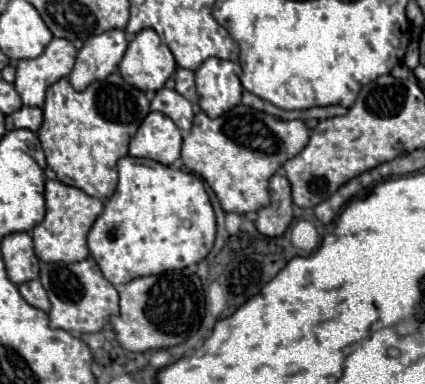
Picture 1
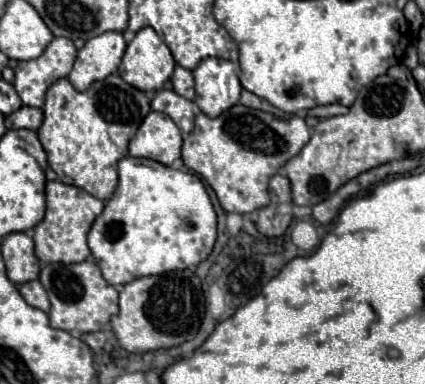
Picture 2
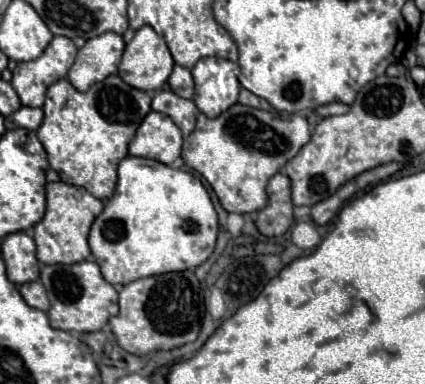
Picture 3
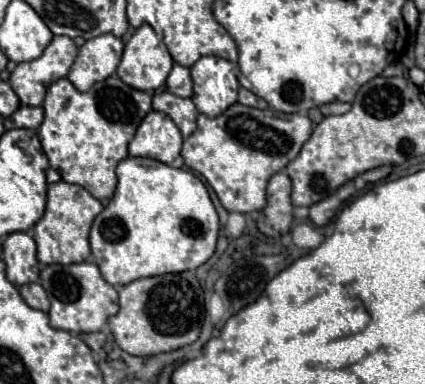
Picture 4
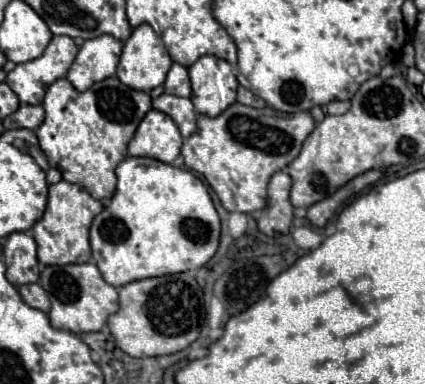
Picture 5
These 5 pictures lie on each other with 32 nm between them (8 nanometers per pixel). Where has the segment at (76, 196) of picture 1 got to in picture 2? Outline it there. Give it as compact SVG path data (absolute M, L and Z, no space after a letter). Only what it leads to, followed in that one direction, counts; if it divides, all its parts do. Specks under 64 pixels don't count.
M48 182L46 184L46 216L44 220L34 226L34 244L36 244L36 256L44 264L74 264L84 262L90 258L90 250L86 244L88 230L96 216L102 212L104 202L94 198L82 188L68 186L62 182Z

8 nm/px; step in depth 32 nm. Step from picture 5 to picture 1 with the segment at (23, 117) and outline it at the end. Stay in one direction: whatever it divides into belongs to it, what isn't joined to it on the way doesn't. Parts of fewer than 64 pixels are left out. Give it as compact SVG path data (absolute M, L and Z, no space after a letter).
M22 106L20 110L12 112L6 116L6 130L16 130L16 128L28 128L36 132L42 124L42 110L32 108L32 106Z

